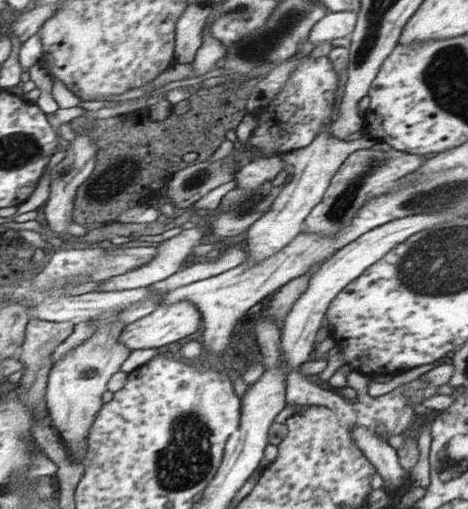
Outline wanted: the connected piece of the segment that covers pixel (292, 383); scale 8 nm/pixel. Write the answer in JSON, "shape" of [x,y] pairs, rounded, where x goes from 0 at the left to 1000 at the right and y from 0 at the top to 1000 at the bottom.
{"shape":[[[639,723],[626,725],[613,737],[611,794],[600,811],[590,819],[588,829],[607,831],[630,811],[635,796],[677,796],[699,798],[703,804],[737,800],[746,786],[705,766],[690,764],[665,749],[652,737],[643,737]]]}

